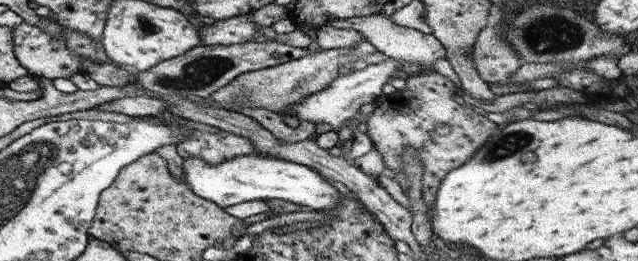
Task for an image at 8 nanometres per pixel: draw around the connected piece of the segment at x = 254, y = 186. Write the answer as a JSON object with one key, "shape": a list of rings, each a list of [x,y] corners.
{"shape":[[[260,154],[235,156],[221,163],[207,163],[205,159],[187,157],[183,161],[183,178],[197,196],[215,202],[223,209],[243,202],[281,199],[321,212],[336,208],[343,197],[321,174],[308,166]]]}

